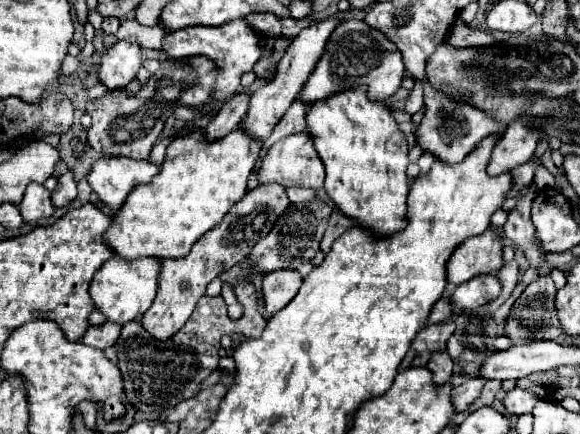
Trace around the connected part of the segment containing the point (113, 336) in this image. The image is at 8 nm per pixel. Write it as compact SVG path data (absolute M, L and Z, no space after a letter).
M105 323L105 325L99 325L99 327L89 327L87 333L81 337L81 343L103 351L103 349L115 345L115 341L119 337L119 331L121 331L121 327L113 325L113 323Z

